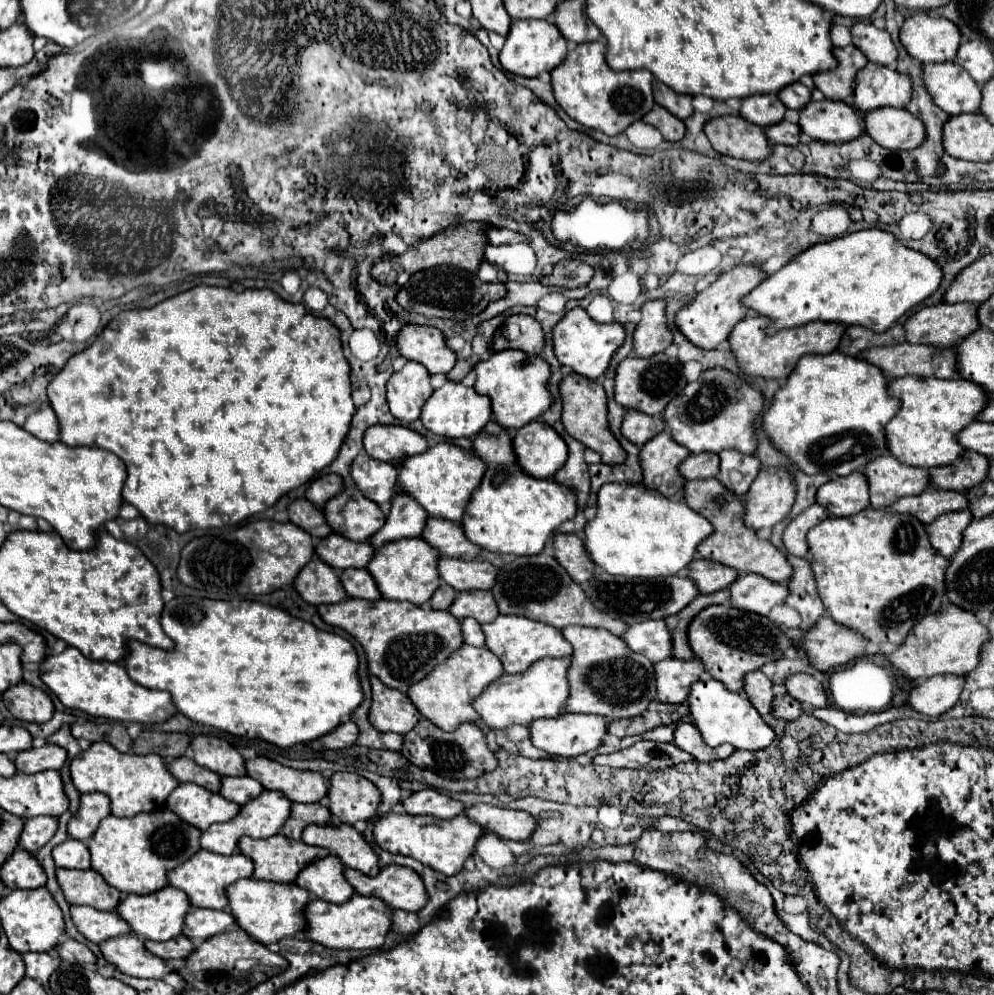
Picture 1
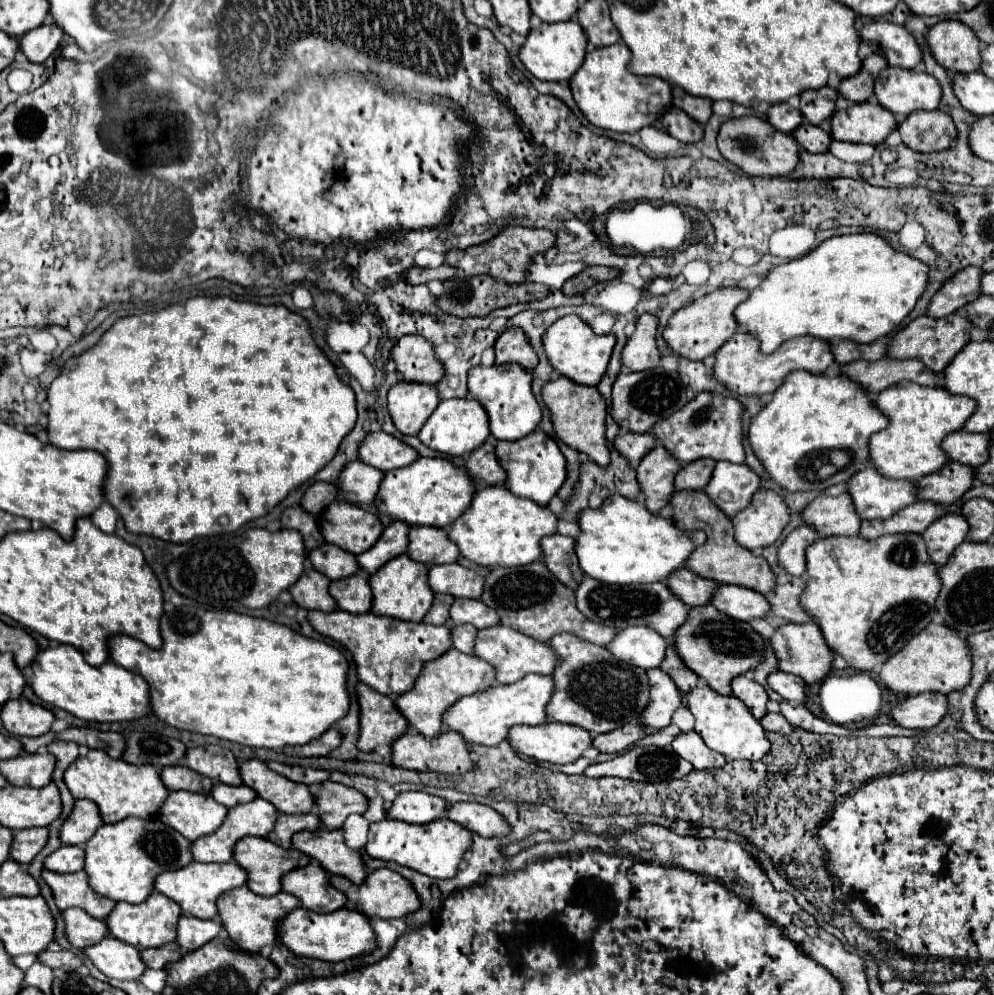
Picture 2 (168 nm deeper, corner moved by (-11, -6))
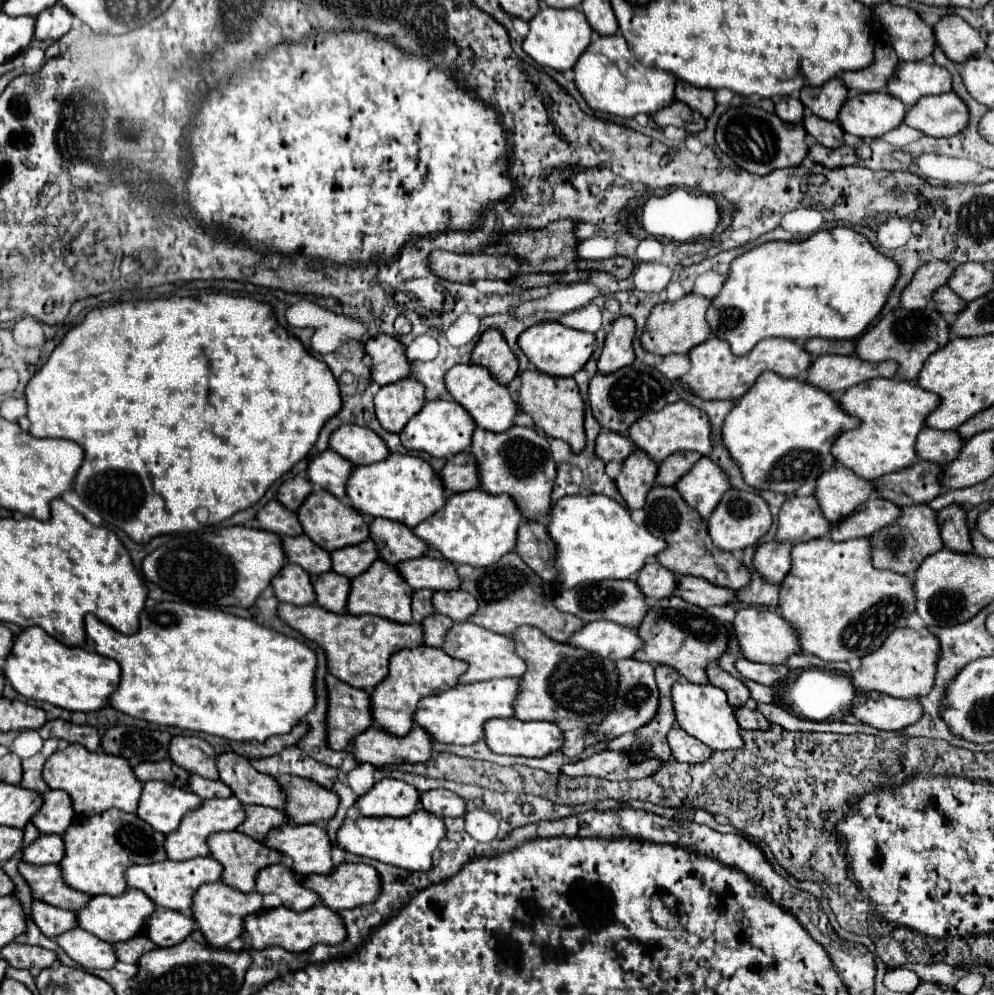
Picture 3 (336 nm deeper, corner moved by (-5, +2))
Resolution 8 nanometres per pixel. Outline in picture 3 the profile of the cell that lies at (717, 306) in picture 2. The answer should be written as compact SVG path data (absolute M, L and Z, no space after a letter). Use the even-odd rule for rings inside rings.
M688 293L682 299L674 301L674 303L658 303L648 321L646 321L646 329L640 337L642 347L650 353L656 355L672 355L672 353L688 353L692 347L704 343L710 337L710 325L706 323L706 307L710 307L712 299L702 297L702 295L694 295Z

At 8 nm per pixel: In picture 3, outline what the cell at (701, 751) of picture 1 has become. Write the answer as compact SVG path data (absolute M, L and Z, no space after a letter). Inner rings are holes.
M678 725L668 733L668 745L672 749L672 757L682 763L702 763L712 755L710 747L702 745L700 739L686 735Z

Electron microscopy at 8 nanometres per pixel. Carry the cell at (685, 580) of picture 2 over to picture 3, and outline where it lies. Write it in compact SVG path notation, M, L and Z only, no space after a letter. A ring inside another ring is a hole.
M650 561L638 573L636 583L646 597L664 599L664 597L674 595L674 579L678 579L674 571L662 567L658 561Z

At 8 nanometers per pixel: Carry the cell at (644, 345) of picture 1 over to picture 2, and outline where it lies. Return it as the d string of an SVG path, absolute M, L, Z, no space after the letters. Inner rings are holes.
M642 313L636 319L636 331L628 337L622 349L622 367L630 371L646 371L658 365L660 353L656 347L656 327L656 317L650 313Z

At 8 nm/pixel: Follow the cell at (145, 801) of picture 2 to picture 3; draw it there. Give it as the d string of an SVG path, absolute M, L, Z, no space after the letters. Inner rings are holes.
M72 743L66 749L52 753L44 765L42 775L50 789L62 789L72 797L78 815L98 815L112 807L126 813L136 813L138 799L142 795L142 783L138 781L134 769L126 759L104 751L92 753L78 743Z

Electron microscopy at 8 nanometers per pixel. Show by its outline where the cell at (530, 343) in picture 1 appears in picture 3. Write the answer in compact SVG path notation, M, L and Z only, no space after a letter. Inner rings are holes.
M488 329L480 335L480 341L472 351L472 363L488 367L492 375L506 385L518 375L518 357L498 329Z

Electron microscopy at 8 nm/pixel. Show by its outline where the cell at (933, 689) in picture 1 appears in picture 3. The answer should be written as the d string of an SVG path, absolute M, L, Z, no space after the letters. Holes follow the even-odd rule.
M882 695L880 699L868 699L864 705L852 707L850 713L860 719L860 723L868 723L876 729L900 731L910 723L918 723L922 717L922 703L918 699L894 699L890 695Z

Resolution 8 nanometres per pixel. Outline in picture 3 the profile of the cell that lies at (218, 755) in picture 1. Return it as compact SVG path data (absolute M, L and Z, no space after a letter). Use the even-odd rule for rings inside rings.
M180 735L170 741L168 751L170 759L178 763L182 769L206 779L220 779L214 749L204 739Z

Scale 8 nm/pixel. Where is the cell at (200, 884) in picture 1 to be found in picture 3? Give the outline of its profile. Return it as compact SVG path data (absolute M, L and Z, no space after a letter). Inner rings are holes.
M196 857L188 861L160 861L152 865L134 865L126 871L128 887L144 891L158 907L168 907L174 911L180 911L184 915L192 915L192 897L204 883L220 881L222 877L222 865L214 857Z

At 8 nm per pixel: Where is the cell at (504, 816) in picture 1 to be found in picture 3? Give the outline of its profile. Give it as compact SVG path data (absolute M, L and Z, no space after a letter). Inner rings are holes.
M434 789L434 791L422 793L422 807L428 813L438 815L442 819L464 817L464 813L466 813L464 799L460 799L456 793L448 791L448 789Z

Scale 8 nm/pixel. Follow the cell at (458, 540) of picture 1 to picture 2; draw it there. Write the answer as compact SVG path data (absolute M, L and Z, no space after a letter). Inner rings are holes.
M410 527L408 533L408 551L406 555L412 561L424 563L424 565L442 565L442 563L454 563L458 559L456 545L448 539L448 535L442 529L432 527Z

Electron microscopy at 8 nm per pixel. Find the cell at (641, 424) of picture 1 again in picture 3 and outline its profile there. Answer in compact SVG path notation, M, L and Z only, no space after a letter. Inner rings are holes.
M602 431L596 439L596 455L608 461L624 461L634 451L634 443L626 439L626 435L614 435L614 431Z

